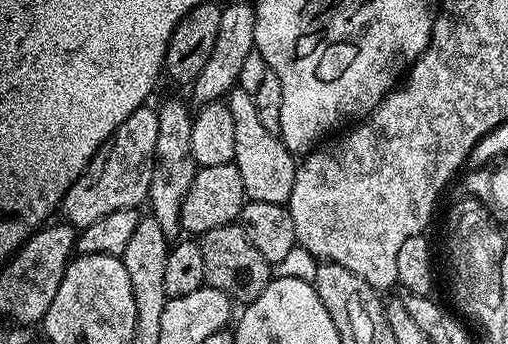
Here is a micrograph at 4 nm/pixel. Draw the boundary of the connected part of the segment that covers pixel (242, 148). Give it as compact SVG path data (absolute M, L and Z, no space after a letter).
M236 86L226 96L229 113L233 113L233 145L235 146L235 168L241 173L243 194L250 201L273 201L286 204L293 193L293 181L297 166L296 156L286 147L276 132L261 125L254 95Z

